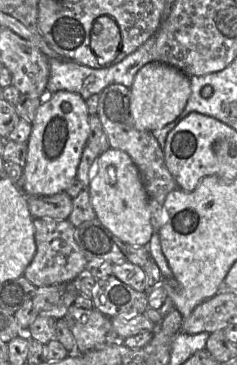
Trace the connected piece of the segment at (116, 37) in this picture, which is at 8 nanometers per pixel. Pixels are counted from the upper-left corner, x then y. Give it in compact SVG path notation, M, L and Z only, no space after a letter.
M111 16L98 17L90 34L92 51L105 61L111 61L116 57L120 43L121 32L116 21Z

